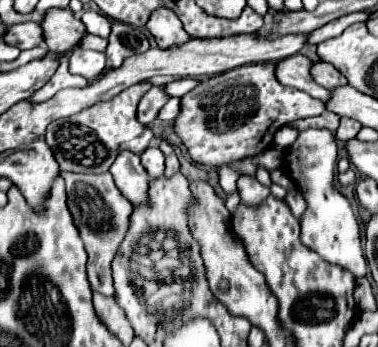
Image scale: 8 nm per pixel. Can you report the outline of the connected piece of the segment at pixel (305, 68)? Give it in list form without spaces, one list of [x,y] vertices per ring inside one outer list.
[[[295,54],[295,58],[285,58],[283,62],[277,62],[277,78],[285,86],[295,86],[297,90],[309,94],[311,98],[327,102],[331,92],[325,90],[323,86],[319,86],[311,78],[311,66],[313,66],[313,62],[307,56]]]

